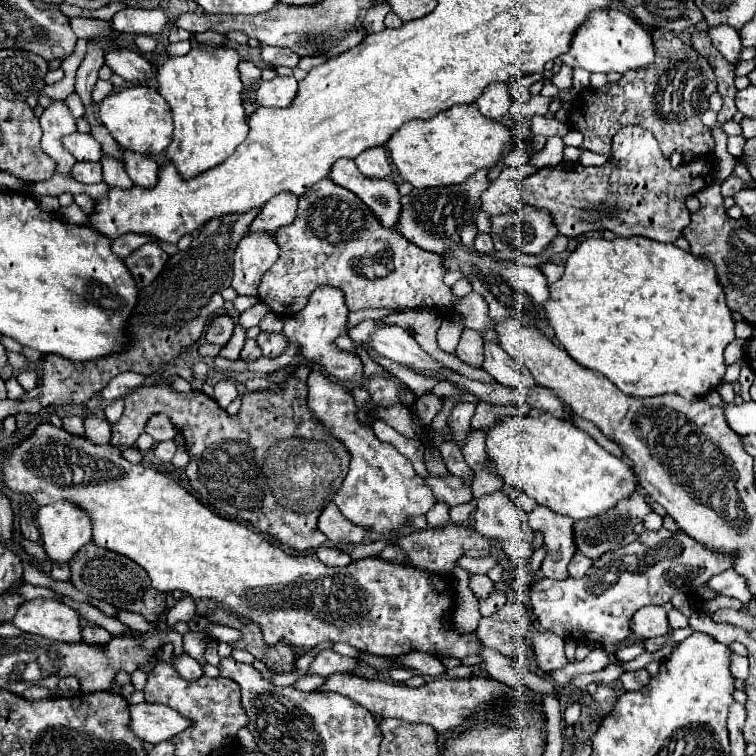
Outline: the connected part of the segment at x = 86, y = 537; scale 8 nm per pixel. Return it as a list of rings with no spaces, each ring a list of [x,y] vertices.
[[[70,502],[42,506],[34,514],[42,534],[42,546],[52,562],[66,564],[84,544],[92,540],[90,516]]]

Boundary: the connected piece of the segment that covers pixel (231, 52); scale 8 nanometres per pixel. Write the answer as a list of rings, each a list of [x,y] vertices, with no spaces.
[[[200,44],[198,48],[192,48],[186,56],[168,58],[156,72],[158,92],[164,96],[164,100],[170,102],[172,114],[174,114],[174,140],[166,148],[166,158],[178,168],[178,172],[184,178],[194,178],[194,176],[218,166],[248,136],[246,114],[244,114],[242,100],[240,100],[242,82],[240,82],[240,74],[238,74],[238,62],[240,62],[240,56],[234,48],[216,46],[216,44]]]

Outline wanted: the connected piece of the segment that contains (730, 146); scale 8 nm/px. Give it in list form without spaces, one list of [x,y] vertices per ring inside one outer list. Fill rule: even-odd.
[[[741,135],[729,136],[727,140],[727,150],[735,158],[739,158],[743,152],[745,143],[746,143],[746,139]]]

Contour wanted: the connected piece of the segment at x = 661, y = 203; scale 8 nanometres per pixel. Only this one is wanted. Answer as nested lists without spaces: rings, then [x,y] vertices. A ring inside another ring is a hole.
[[[642,126],[622,128],[614,136],[612,156],[614,158],[600,168],[586,168],[580,162],[562,162],[552,168],[540,168],[522,182],[522,200],[548,208],[558,232],[568,238],[594,230],[612,230],[616,236],[624,238],[644,236],[662,244],[676,242],[690,224],[690,212],[684,206],[684,198],[708,186],[708,180],[712,184],[712,160],[696,158],[674,170],[662,156],[656,138]],[[692,166],[694,170],[710,166],[710,174],[704,170],[700,176],[692,176]],[[620,226],[624,226],[624,232]]]

